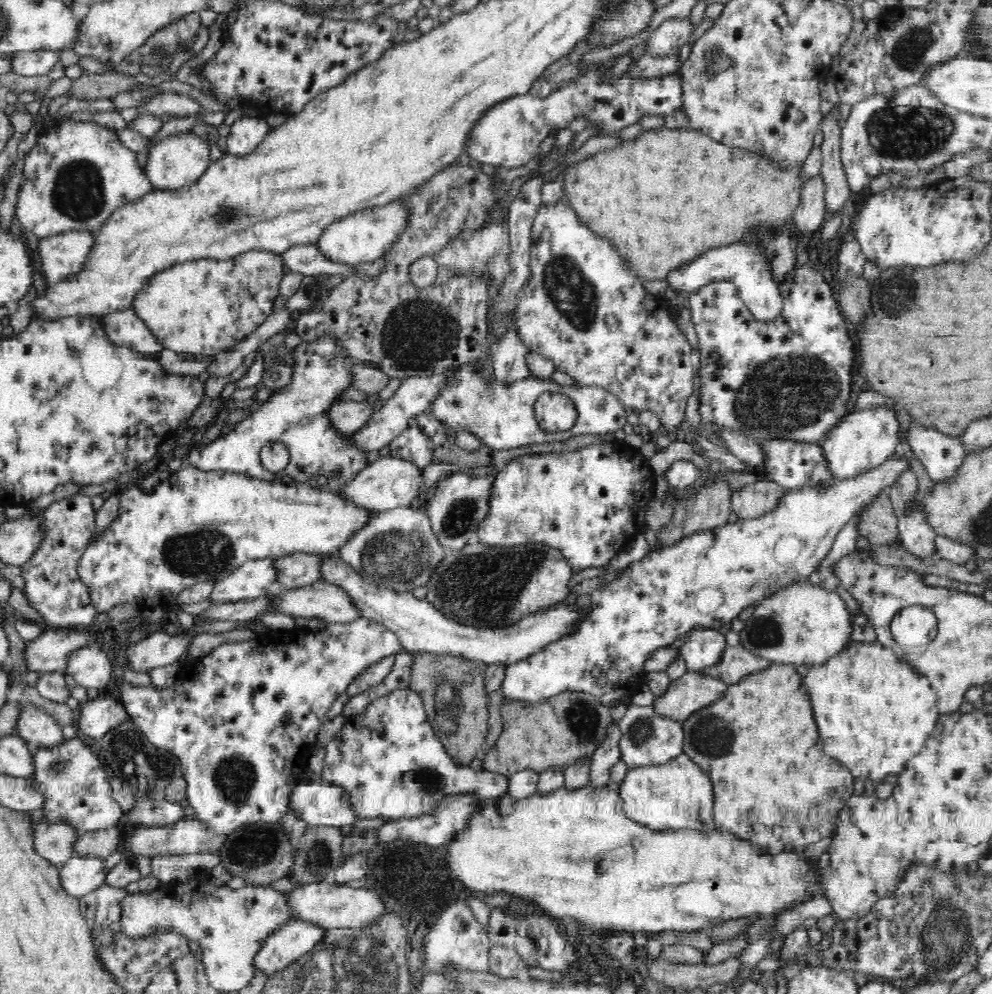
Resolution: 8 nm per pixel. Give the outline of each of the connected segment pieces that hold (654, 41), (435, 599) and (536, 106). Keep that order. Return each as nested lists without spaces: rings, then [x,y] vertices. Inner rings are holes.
[[[689,17],[667,18],[645,40],[646,50],[654,55],[676,53],[694,34],[694,24]]]
[[[473,541],[458,550],[450,550],[440,566],[434,570],[432,578],[426,584],[427,596],[444,615],[460,624],[475,627],[499,627],[517,621],[524,613],[540,611],[550,605],[565,602],[570,592],[568,583],[572,578],[570,565],[557,550],[546,544],[497,547]]]
[[[609,59],[606,64],[604,64],[604,61],[596,62],[596,64],[592,64],[592,62],[586,64],[586,62],[580,61],[577,66],[580,66],[580,72],[577,72],[570,82],[566,82],[566,84],[553,90],[545,99],[528,93],[522,96],[514,96],[514,98],[504,100],[504,102],[490,108],[472,128],[470,140],[466,144],[466,152],[472,162],[476,165],[483,163],[495,167],[520,168],[538,155],[542,142],[550,134],[568,128],[574,120],[586,120],[587,126],[598,124],[596,136],[603,136],[604,134],[620,134],[624,128],[638,124],[644,116],[652,116],[652,114],[665,116],[672,114],[674,110],[683,108],[682,81],[679,72],[642,79],[642,77],[632,77],[632,73],[628,73],[628,70],[620,76],[612,76],[610,72],[612,72],[614,62]]]

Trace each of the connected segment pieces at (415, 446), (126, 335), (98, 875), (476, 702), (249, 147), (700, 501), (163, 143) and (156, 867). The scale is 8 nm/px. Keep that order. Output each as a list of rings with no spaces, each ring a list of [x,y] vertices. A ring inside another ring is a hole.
[[[409,426],[389,444],[389,454],[414,461],[418,467],[430,466],[434,462],[434,441],[418,426]]]
[[[134,307],[110,311],[102,316],[106,333],[118,346],[125,346],[145,353],[158,353],[165,349],[146,323],[136,315]]]
[[[74,856],[60,866],[60,882],[66,892],[80,898],[106,883],[109,872],[104,857]]]
[[[414,653],[410,688],[415,690],[426,703],[429,724],[436,739],[442,743],[446,753],[458,766],[469,766],[474,758],[486,754],[496,744],[504,729],[500,706],[504,696],[498,689],[489,695],[489,710],[486,710],[486,700],[480,698],[482,682],[484,682],[484,664],[454,656]],[[488,711],[490,718],[488,719]],[[474,738],[486,738],[486,744],[476,744]]]
[[[240,117],[229,127],[232,134],[227,136],[228,152],[244,156],[258,148],[258,145],[266,138],[272,128],[266,119]],[[240,142],[240,144],[230,144]]]
[[[724,481],[708,484],[704,486],[704,490],[700,490],[694,496],[686,498],[682,501],[674,501],[674,516],[672,522],[668,526],[664,526],[658,534],[656,534],[657,543],[660,547],[669,547],[683,538],[692,536],[696,532],[702,532],[728,524],[728,516],[730,516],[730,493],[732,490],[728,488],[728,484]]]
[[[183,132],[170,135],[152,146],[144,171],[150,177],[154,190],[171,191],[194,184],[206,172],[211,162],[210,144],[194,133]]]
[[[217,852],[188,853],[185,855],[159,854],[152,855],[152,875],[158,876],[162,882],[168,880],[184,881],[195,868],[212,868],[221,862]]]

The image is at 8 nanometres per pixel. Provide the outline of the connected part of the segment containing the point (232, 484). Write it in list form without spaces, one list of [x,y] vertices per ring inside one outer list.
[[[192,466],[178,469],[150,492],[132,485],[116,493],[120,502],[116,518],[101,534],[91,538],[78,564],[80,577],[84,585],[88,585],[92,603],[100,613],[124,603],[136,604],[144,610],[154,608],[157,596],[178,596],[198,582],[218,582],[247,560],[296,553],[330,555],[340,551],[350,536],[366,528],[378,511],[356,505],[342,491],[332,493],[325,488],[314,489],[308,483],[286,485],[278,479],[262,481],[237,473],[202,471]]]

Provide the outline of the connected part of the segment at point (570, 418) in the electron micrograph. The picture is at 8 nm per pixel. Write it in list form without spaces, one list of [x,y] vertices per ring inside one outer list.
[[[542,393],[534,408],[539,427],[549,433],[568,431],[574,428],[578,420],[578,409],[574,401],[564,393]]]

